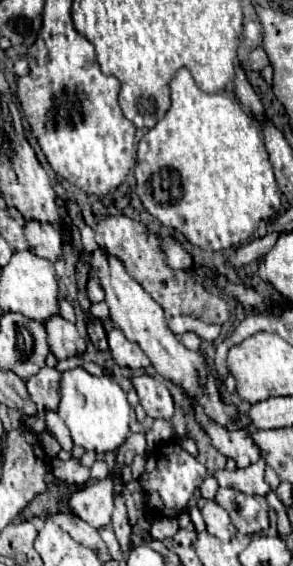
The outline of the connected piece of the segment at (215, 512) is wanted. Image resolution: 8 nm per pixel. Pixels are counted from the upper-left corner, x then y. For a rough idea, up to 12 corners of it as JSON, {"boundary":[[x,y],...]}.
{"boundary":[[200,499],[198,509],[210,535],[230,541],[236,535],[228,513]]}

